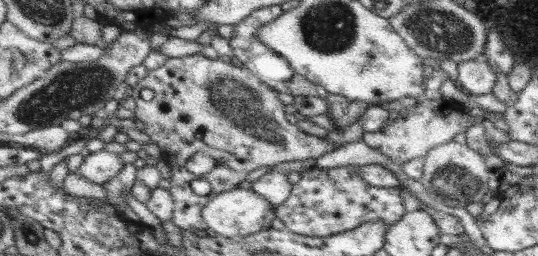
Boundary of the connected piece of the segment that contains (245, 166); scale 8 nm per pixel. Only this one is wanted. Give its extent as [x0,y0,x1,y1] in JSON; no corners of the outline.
[128,54,340,231]

